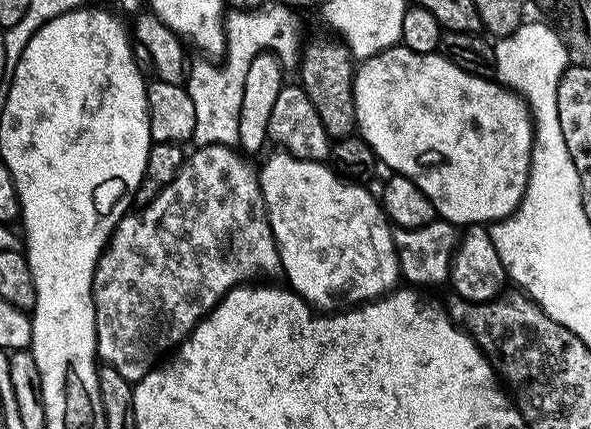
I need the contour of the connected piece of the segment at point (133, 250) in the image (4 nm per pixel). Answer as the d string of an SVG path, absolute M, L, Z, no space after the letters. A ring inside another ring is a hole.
M212 145L211 147L198 147L195 152L195 155L191 154L183 163L180 173L172 181L172 185L168 185L167 189L162 190L146 207L122 217L114 228L113 234L110 235L110 240L105 250L102 251L101 257L98 258L97 267L93 273L93 303L94 316L96 317L98 358L107 366L116 369L125 380L140 377L148 367L147 363L151 360L152 353L149 345L150 338L147 335L162 335L162 329L180 329L180 319L194 321L200 313L204 313L216 301L218 295L230 283L246 278L247 275L257 274L258 270L266 270L267 273L272 273L282 266L274 234L270 228L270 223L266 220L266 206L264 205L262 190L258 184L257 170L253 166L250 168L244 161L246 159L234 147ZM185 277L198 277L199 287L194 288Z

